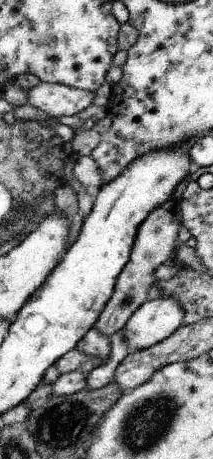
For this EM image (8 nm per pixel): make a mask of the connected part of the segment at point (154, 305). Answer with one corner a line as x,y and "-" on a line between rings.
168,297
141,304
124,325
124,338
130,352
146,350
166,340
183,325
182,306

